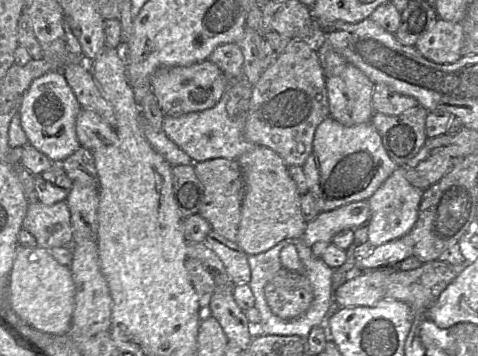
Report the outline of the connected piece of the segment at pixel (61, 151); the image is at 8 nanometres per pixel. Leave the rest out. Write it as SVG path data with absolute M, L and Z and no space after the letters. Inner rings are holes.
M60 70L48 71L34 79L24 93L18 113L28 143L50 158L61 163L81 147L75 123L81 105Z

